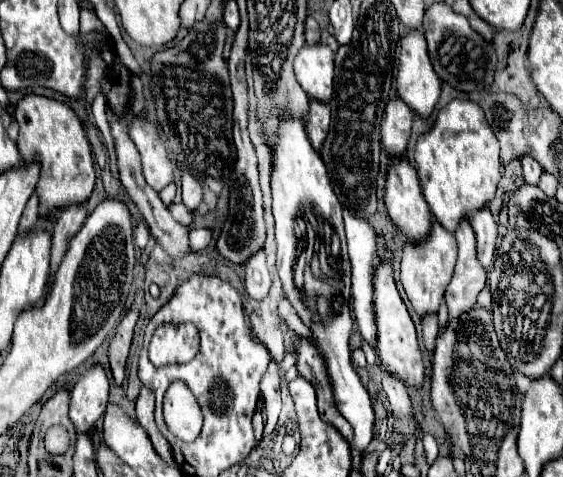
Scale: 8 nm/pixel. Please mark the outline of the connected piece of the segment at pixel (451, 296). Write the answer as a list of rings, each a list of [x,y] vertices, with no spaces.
[[[468,218],[460,222],[454,236],[458,242],[458,260],[454,266],[452,280],[446,288],[446,304],[450,310],[450,318],[458,318],[458,314],[474,306],[476,296],[486,284],[486,270],[478,260],[476,238]]]

